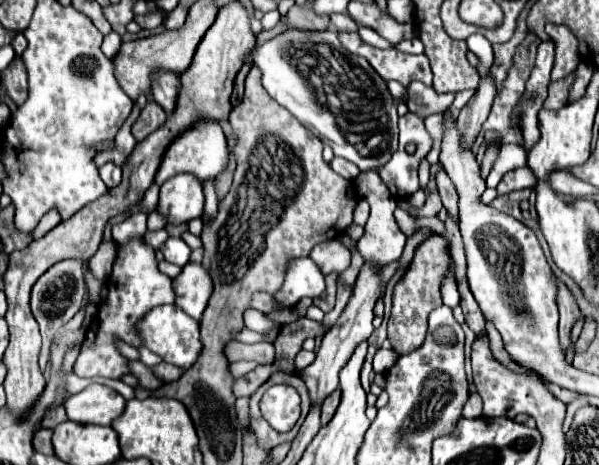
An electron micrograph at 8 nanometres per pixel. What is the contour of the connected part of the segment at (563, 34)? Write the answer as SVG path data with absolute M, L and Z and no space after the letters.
M549 23L549 25L545 25L545 31L551 37L551 41L555 43L555 67L551 73L551 81L557 81L557 79L563 79L565 75L569 75L571 71L577 69L577 65L579 65L579 51L577 51L579 41L565 25Z

